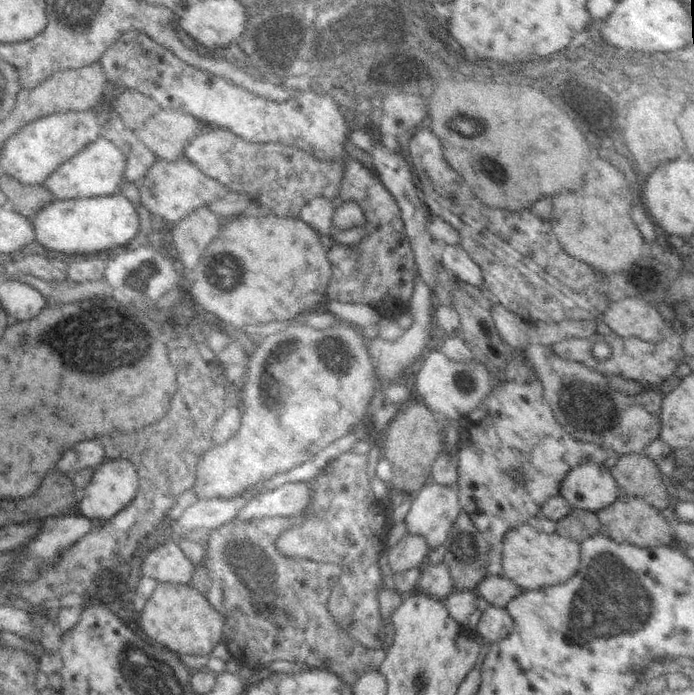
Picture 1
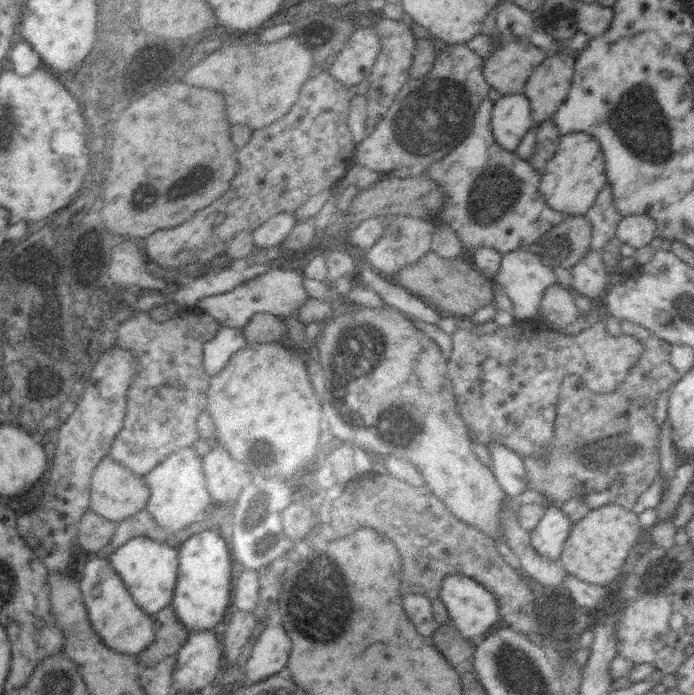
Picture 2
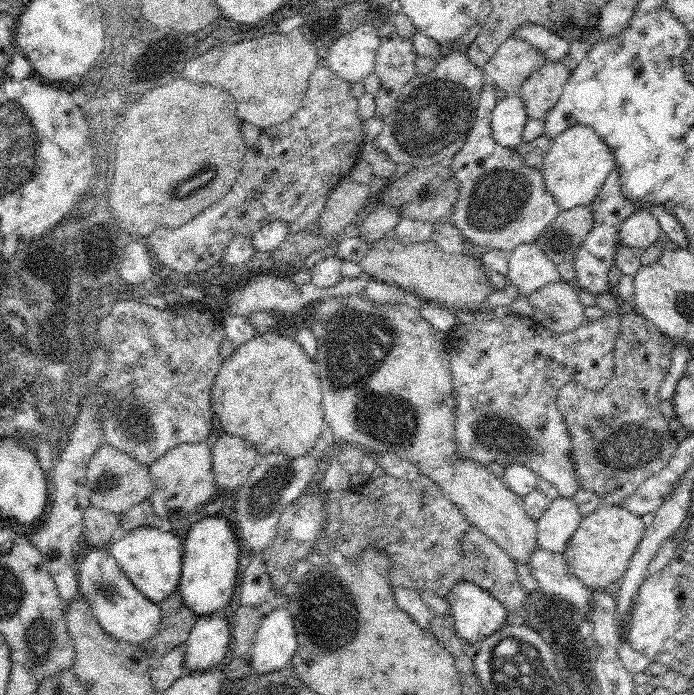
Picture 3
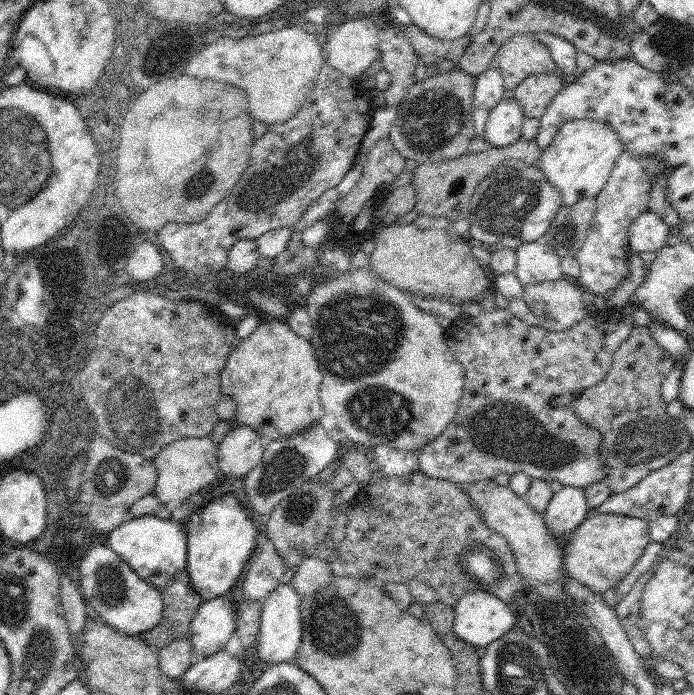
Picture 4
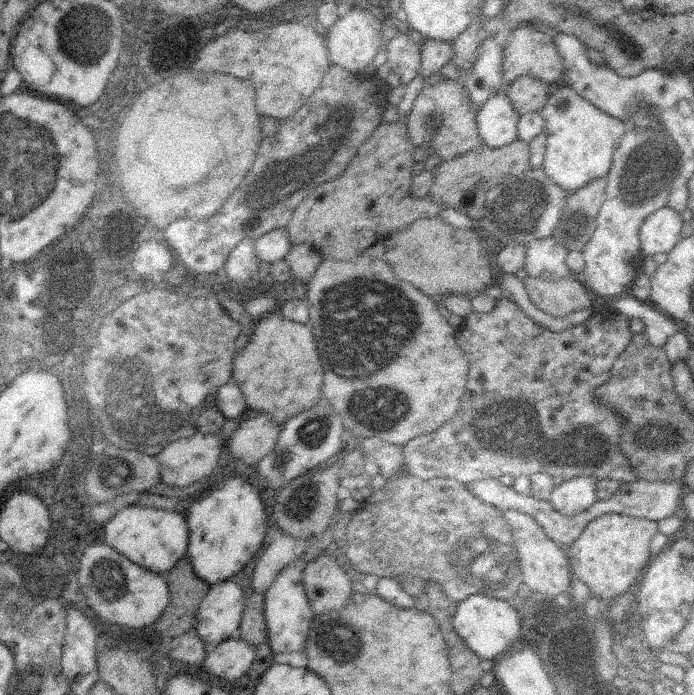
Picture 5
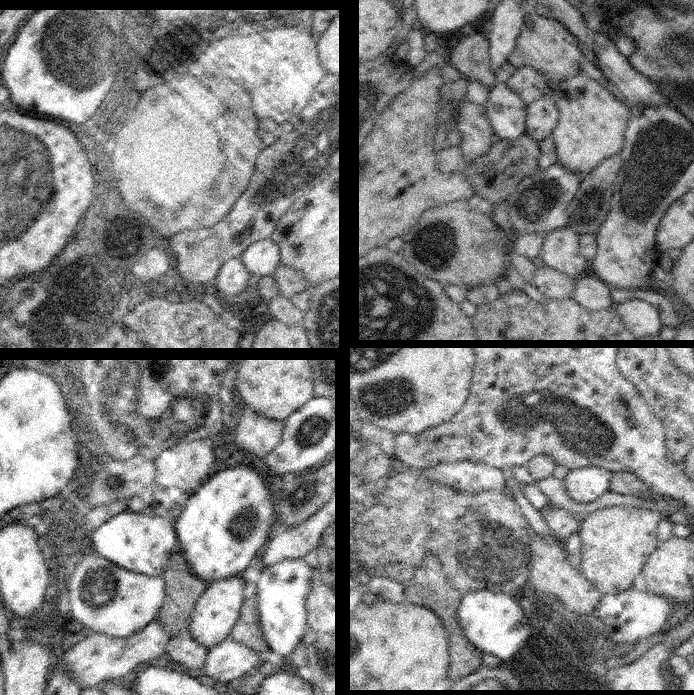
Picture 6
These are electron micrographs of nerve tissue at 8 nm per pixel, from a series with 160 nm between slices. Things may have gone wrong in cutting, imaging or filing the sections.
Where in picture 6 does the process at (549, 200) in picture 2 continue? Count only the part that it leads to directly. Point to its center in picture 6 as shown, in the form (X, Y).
(592, 124)

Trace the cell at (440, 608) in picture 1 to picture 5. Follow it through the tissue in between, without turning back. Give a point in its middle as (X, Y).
(693, 286)

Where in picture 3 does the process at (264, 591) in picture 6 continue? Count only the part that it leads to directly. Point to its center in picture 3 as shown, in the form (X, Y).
(276, 642)

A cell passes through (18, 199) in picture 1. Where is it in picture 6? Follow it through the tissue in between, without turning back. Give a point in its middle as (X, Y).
(183, 589)

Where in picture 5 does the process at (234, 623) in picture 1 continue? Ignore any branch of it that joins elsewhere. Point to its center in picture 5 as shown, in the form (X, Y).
(659, 438)

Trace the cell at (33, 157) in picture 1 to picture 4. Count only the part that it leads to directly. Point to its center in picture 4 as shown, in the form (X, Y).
(123, 601)

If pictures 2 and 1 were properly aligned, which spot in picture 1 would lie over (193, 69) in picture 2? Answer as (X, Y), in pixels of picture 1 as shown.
(607, 163)

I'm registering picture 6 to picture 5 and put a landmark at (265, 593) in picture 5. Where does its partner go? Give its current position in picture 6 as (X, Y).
(253, 605)

